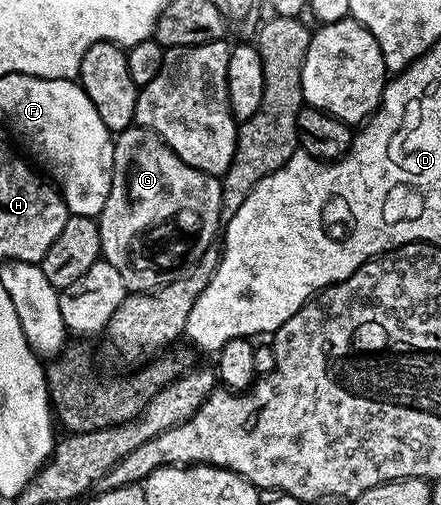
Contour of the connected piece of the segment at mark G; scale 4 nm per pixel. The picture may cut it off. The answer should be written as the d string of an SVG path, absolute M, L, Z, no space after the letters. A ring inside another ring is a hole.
M130 127L116 134L113 142L113 178L111 179L111 191L107 195L107 203L101 212L99 224L101 227L101 257L103 260L111 263L111 267L115 267L115 271L119 271L119 275L123 275L123 283L129 293L151 293L154 289L160 289L161 286L171 283L175 279L179 279L184 273L190 273L199 263L199 259L203 259L206 251L214 248L216 241L213 240L216 237L218 240L219 230L223 225L221 215L221 182L218 178L207 175L203 171L199 171L195 167L183 163L183 159L179 159L179 155L175 155L175 151L171 151L171 147L167 147L167 143L159 134L150 129ZM161 236L185 236L185 241L149 241L152 237Z

